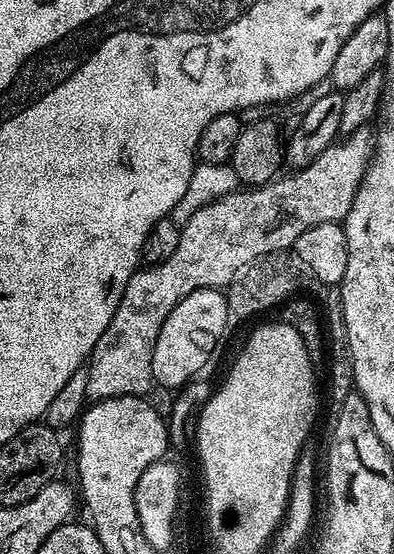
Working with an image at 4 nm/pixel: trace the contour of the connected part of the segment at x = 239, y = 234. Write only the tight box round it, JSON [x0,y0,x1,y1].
[86,129,375,399]

